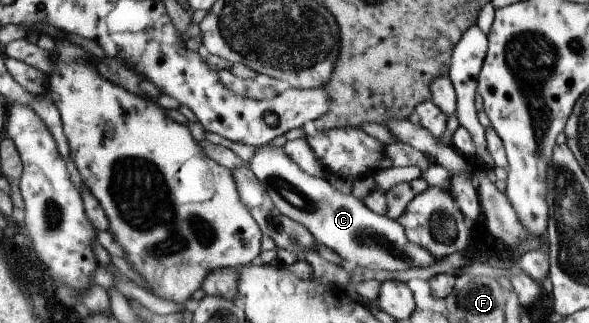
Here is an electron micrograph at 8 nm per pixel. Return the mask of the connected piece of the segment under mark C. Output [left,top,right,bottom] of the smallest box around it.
[249,146,438,273]

